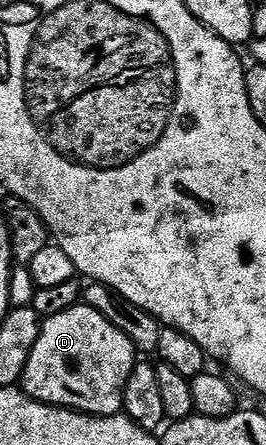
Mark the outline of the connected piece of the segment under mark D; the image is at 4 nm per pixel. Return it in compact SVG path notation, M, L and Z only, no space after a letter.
M76 304L40 325L40 337L30 350L30 362L22 374L19 387L30 398L43 404L55 404L57 408L70 408L73 412L87 412L89 416L118 416L124 406L124 387L138 356L132 349L133 337L120 329L119 323L107 320L96 308L88 304Z

